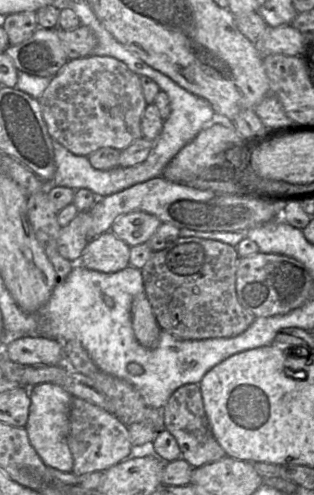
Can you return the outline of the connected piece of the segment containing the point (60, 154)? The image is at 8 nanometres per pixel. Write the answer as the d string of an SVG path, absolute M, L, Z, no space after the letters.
M53 140L52 142L56 172L51 181L45 182L48 189L56 186L68 187L75 191L86 188L93 192L98 198L103 198L128 189L135 184L160 177L164 171L161 158L153 159L152 154L149 154L148 158L143 163L132 167L116 167L106 171L97 170L90 164L88 157L75 155L57 141Z

